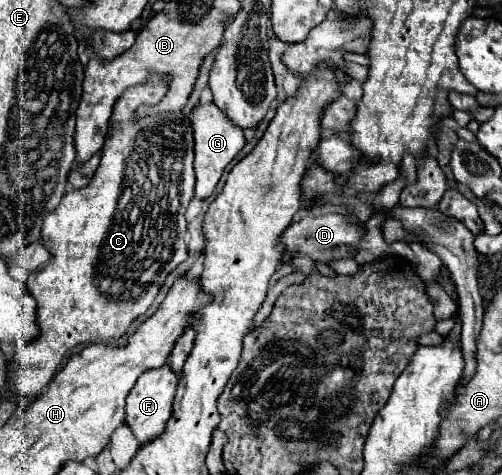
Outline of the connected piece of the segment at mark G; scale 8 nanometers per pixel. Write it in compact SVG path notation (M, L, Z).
M212 103L206 105L198 105L192 111L192 127L194 127L194 171L196 171L196 189L194 189L194 197L198 199L206 199L214 193L222 171L226 169L226 165L242 151L244 147L244 133L240 127L236 127L232 121L226 121L224 113L220 113L220 109Z

